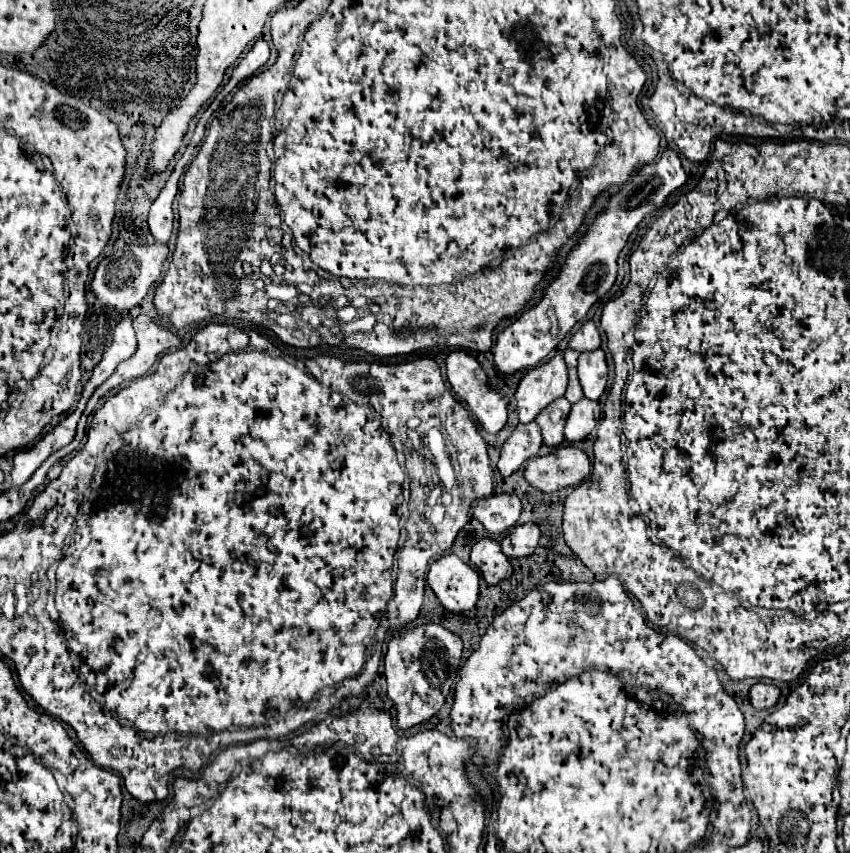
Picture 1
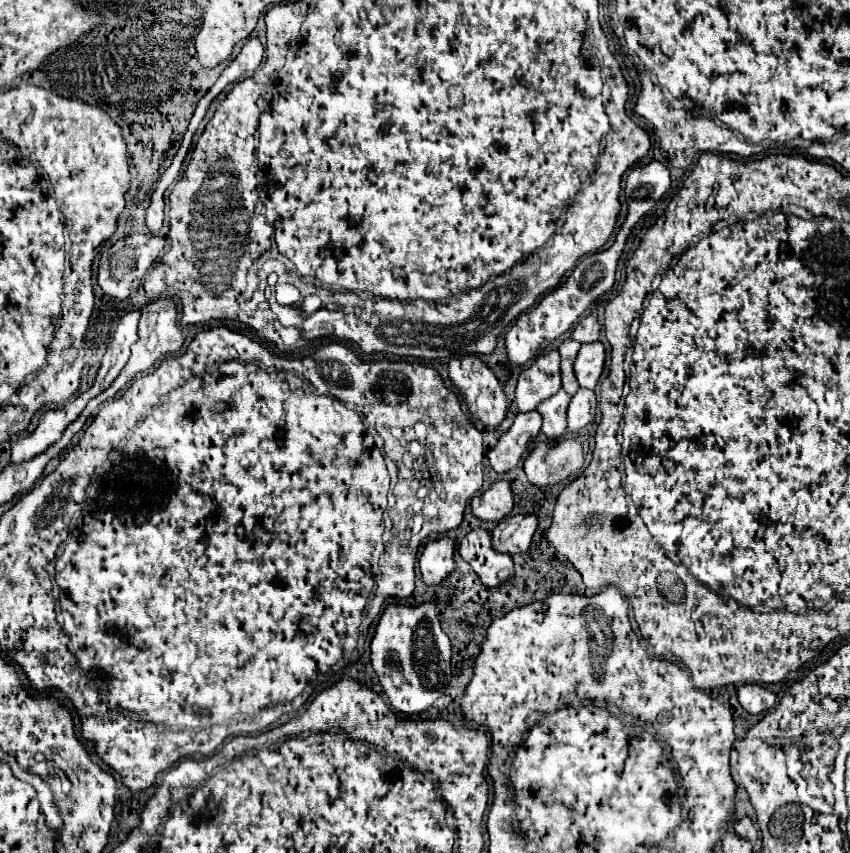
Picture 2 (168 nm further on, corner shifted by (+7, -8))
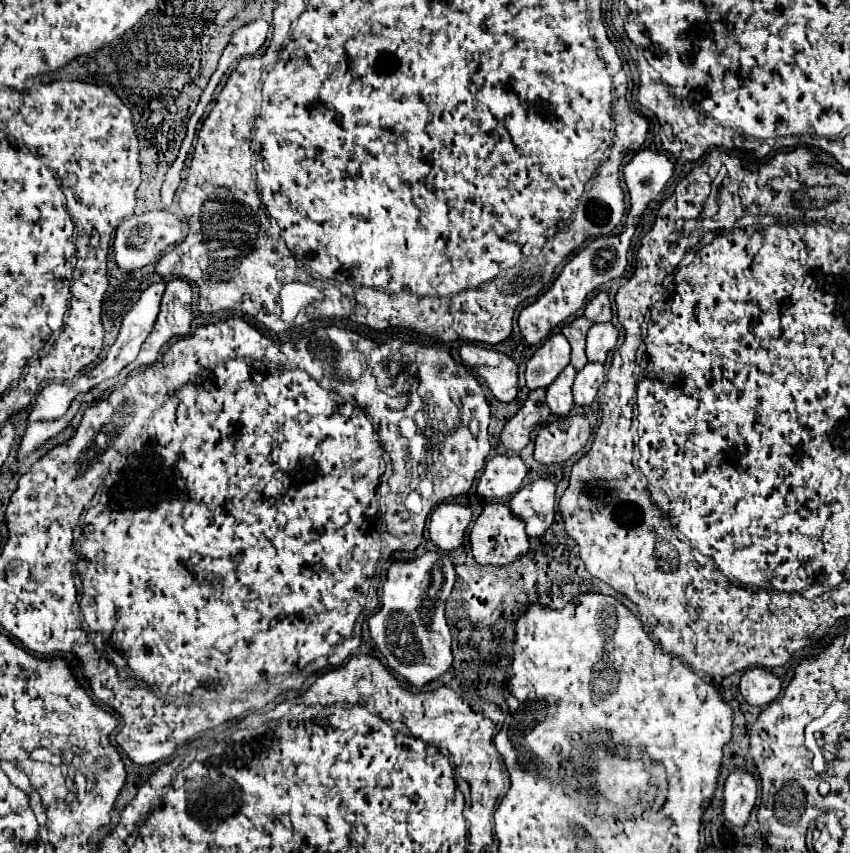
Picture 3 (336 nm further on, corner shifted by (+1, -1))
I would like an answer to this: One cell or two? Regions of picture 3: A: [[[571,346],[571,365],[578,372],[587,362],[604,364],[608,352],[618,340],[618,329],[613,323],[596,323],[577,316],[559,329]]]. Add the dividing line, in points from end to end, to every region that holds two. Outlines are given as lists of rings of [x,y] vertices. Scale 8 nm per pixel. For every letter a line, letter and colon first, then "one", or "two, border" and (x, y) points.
A: two, border (593, 324), (587, 331), (584, 343), (584, 353), (588, 361)

